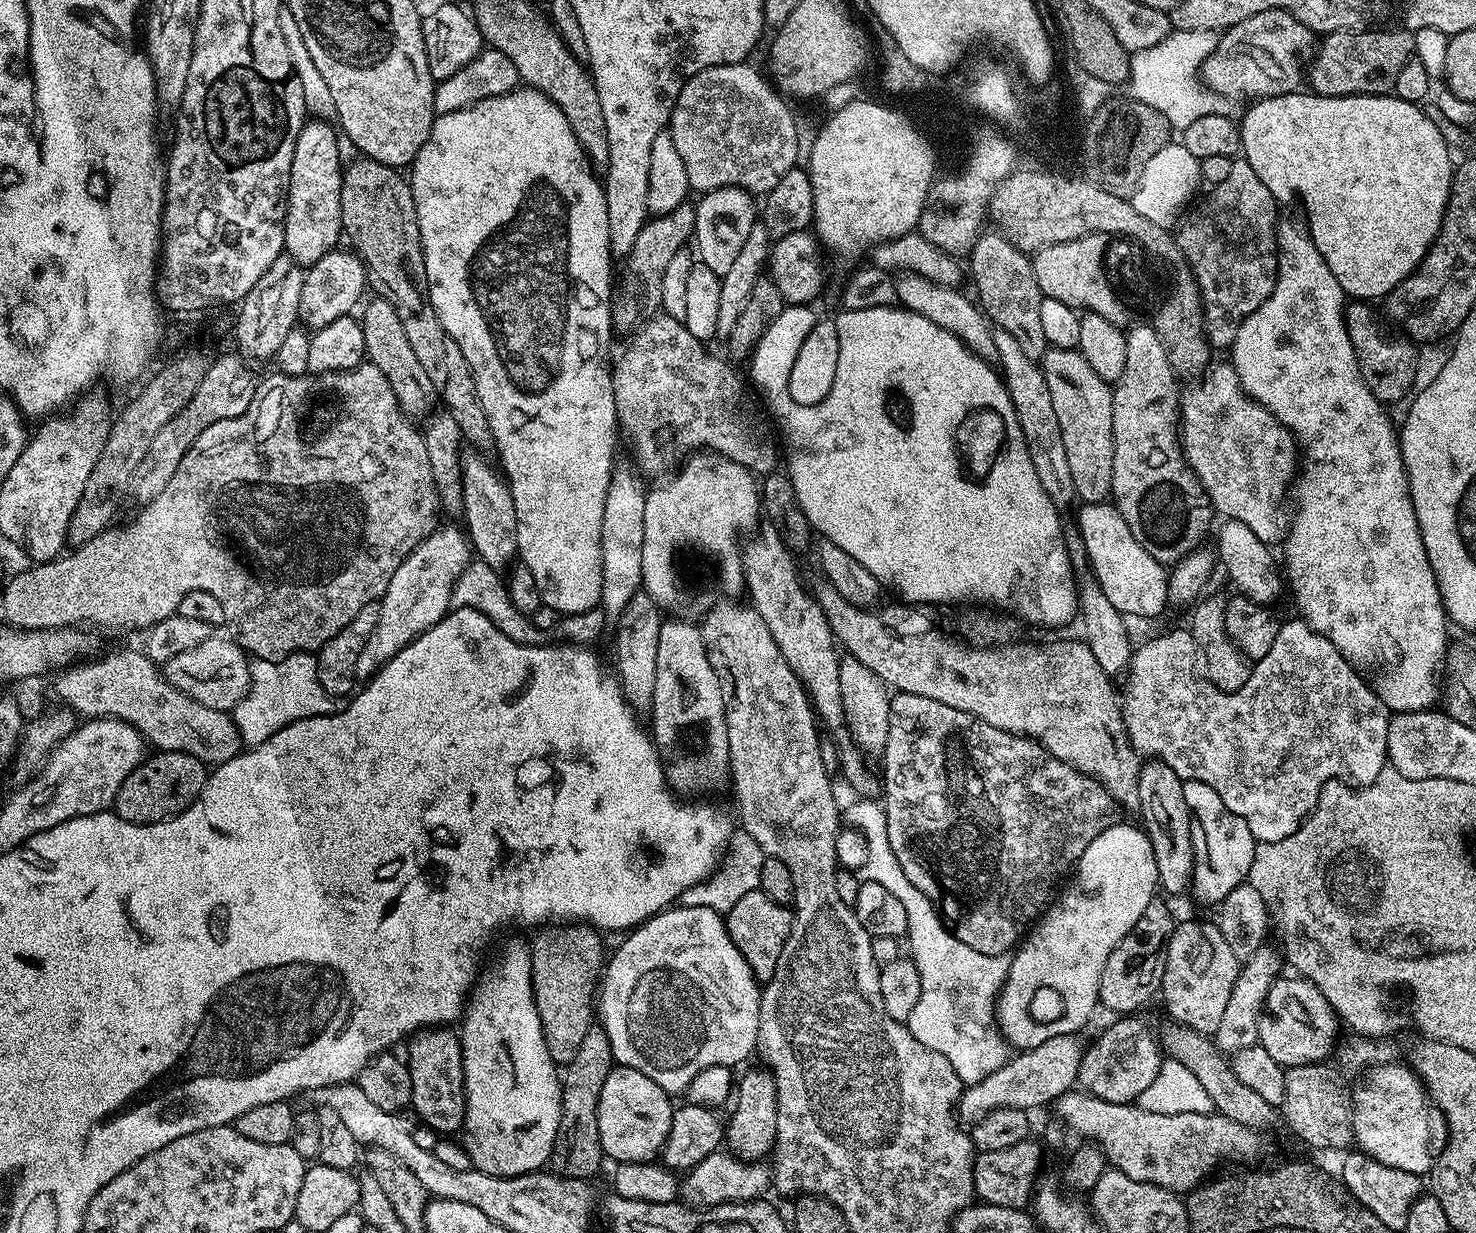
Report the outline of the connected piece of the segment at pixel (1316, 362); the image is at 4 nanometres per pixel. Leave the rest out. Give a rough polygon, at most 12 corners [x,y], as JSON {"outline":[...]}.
{"outline":[[1301,221],[1230,363],[1302,449],[1297,613],[1397,713],[1450,621],[1412,498],[1358,488],[1366,392]]}

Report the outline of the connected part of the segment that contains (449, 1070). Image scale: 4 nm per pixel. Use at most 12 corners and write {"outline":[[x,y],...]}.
{"outline":[[459,1035],[409,1043],[410,1106],[436,1133],[464,1126]]}

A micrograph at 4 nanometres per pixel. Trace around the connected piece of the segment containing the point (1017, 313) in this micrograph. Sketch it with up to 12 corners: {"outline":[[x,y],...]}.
{"outline":[[999,230],[970,253],[975,297],[1039,362],[1044,295],[1031,259]]}

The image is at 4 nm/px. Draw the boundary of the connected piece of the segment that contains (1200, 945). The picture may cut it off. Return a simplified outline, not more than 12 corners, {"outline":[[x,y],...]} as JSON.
{"outline":[[1181,919],[1160,992],[1215,1034],[1242,961],[1219,923]]}

